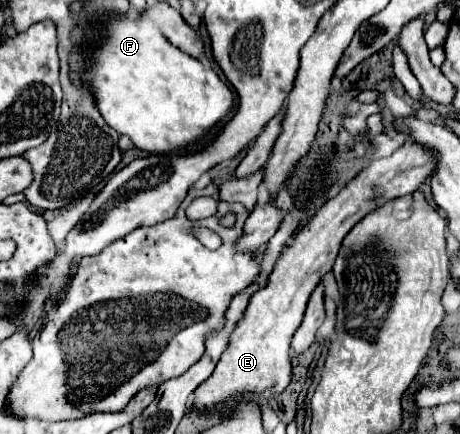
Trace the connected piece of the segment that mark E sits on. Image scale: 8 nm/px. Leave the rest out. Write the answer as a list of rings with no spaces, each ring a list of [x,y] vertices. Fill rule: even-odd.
[[[409,139],[393,155],[373,159],[357,177],[347,183],[345,189],[341,189],[341,193],[331,197],[289,241],[281,253],[281,259],[277,261],[277,267],[273,269],[273,275],[269,277],[267,287],[257,291],[257,295],[253,295],[249,301],[245,319],[235,327],[229,347],[221,355],[211,377],[195,391],[193,405],[197,409],[211,411],[217,407],[217,403],[237,399],[245,393],[261,393],[263,389],[271,389],[273,395],[281,393],[291,381],[291,337],[303,321],[309,295],[321,283],[323,275],[331,271],[343,237],[351,231],[353,223],[357,223],[361,215],[373,211],[373,207],[417,191],[435,173],[435,169],[435,151]]]

